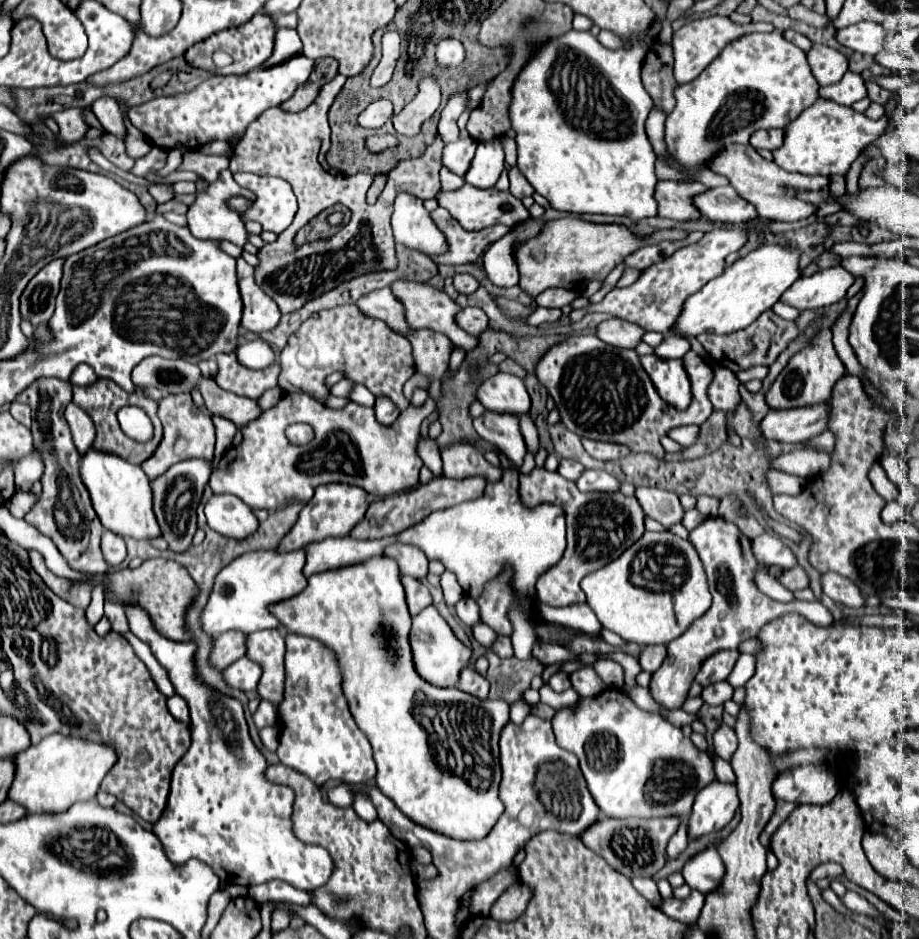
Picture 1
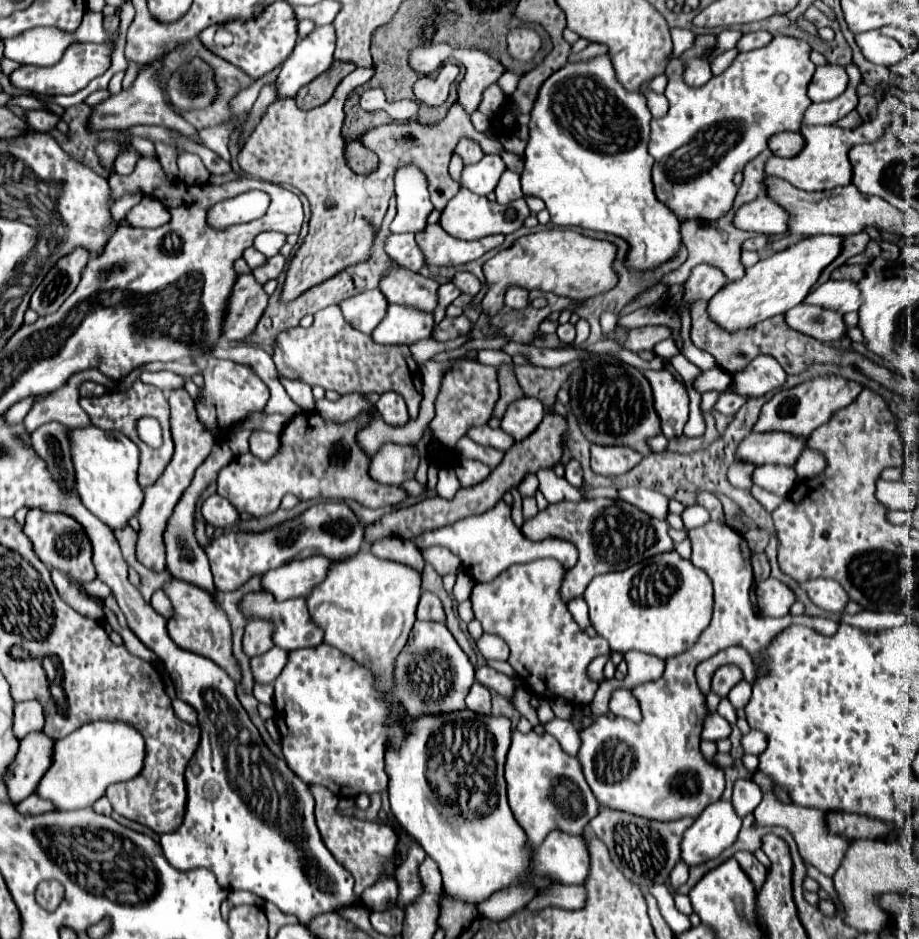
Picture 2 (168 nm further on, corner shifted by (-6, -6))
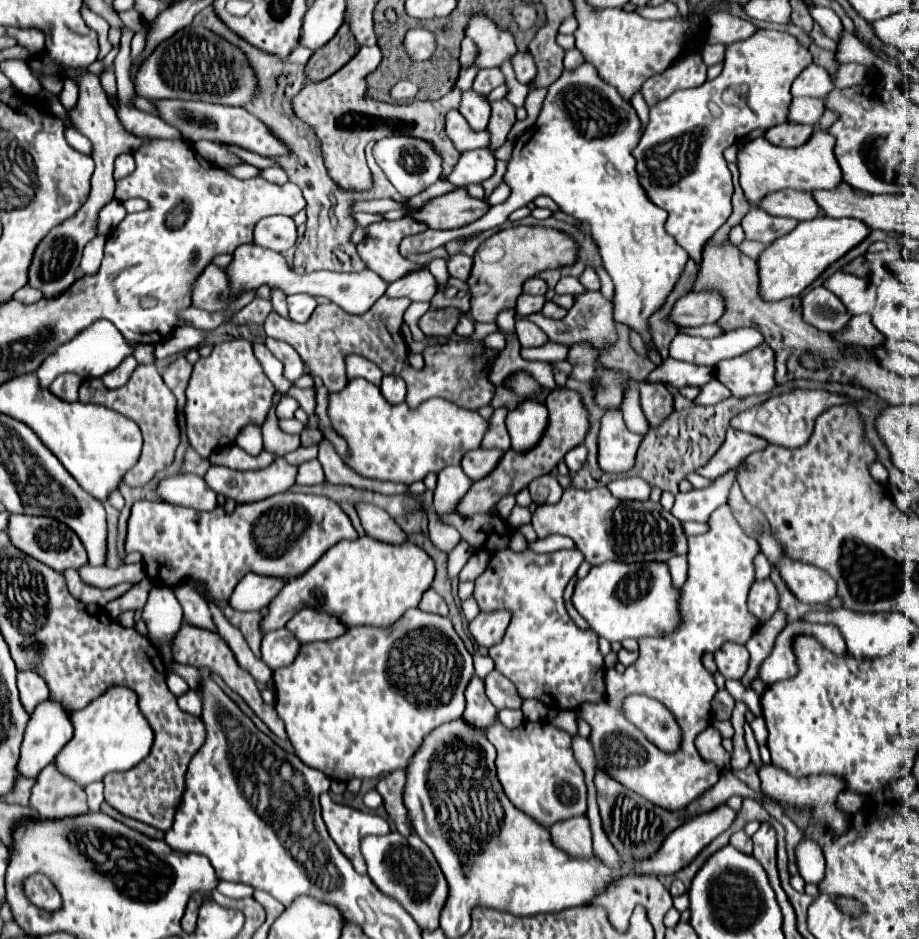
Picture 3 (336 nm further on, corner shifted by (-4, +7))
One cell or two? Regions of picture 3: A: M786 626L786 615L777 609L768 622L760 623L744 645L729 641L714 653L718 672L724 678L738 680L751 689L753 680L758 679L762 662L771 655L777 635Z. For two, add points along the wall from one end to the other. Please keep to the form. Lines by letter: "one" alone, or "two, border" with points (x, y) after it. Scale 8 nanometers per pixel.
A: two, border (744, 645), (749, 654), (749, 659), (747, 668), (740, 681)

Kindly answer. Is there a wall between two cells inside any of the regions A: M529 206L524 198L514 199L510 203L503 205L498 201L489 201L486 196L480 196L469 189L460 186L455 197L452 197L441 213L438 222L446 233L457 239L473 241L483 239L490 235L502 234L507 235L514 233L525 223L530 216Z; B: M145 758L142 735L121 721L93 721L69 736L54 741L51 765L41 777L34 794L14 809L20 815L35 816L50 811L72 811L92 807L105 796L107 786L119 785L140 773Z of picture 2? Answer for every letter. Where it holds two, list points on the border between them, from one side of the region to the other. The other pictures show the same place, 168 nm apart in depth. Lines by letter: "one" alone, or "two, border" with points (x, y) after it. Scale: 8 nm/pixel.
A: one
B: two, border (34, 793), (36, 796), (48, 800), (55, 809)

